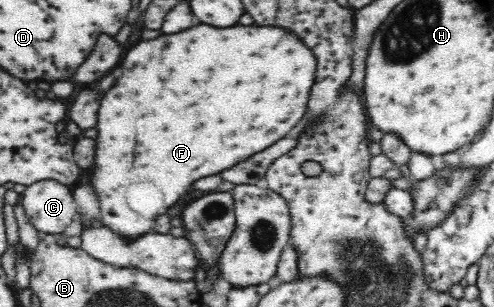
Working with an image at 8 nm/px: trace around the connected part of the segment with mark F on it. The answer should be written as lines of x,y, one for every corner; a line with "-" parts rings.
194,25
188,31
182,33
172,33
172,35
160,35
156,39
138,43
132,47
122,63
122,77
118,79
118,85
104,97
100,111
98,111
98,165
92,175
92,185
98,189
97,193
102,202
101,221
110,228
116,235
119,235
124,241
136,241
138,237
144,237
148,233
154,232
154,223
159,215
164,215
169,207
188,193
190,183
196,179
220,173
246,157
260,153
286,137
292,127
296,129
301,125
306,114
306,105
310,101
310,91
316,81
316,56
315,54
299,40
296,33
290,29
272,25
232,25
232,27
212,27
212,25

